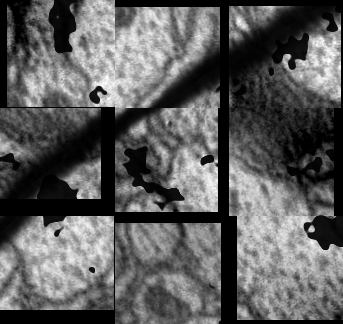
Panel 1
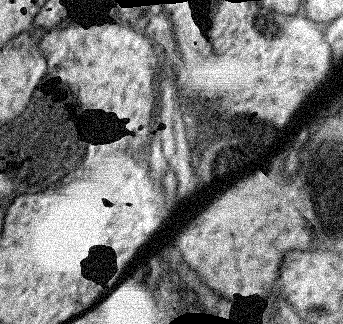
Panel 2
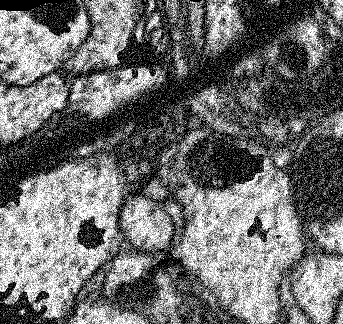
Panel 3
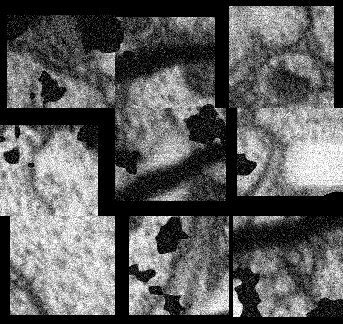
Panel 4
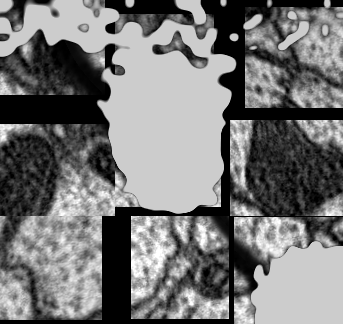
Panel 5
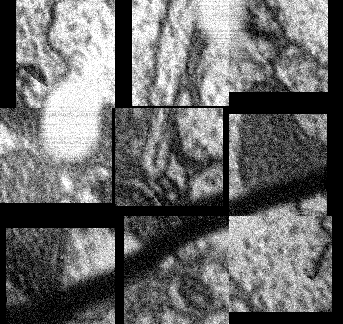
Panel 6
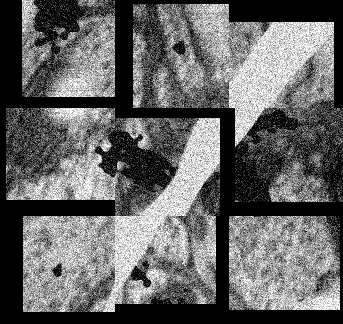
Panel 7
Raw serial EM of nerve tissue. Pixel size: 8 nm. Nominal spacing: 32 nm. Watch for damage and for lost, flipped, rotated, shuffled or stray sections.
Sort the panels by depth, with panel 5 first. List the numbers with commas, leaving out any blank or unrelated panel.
5, 2, 6, 7, 1, 4, 3

